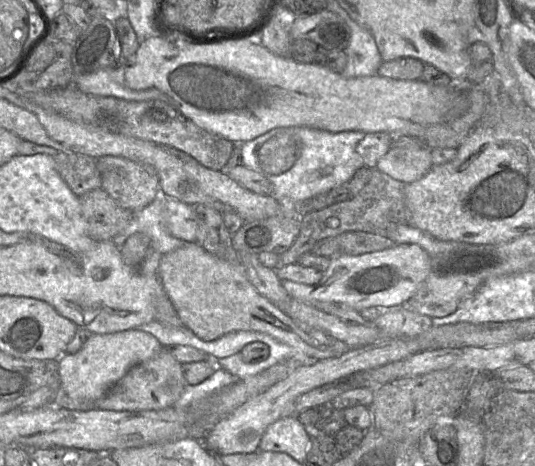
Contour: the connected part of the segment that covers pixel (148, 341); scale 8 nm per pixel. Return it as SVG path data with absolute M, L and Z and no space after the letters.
M137 328L108 334L91 334L79 351L73 354L65 353L59 357L61 390L75 399L97 401L121 380L131 367L154 357L162 348L157 338Z

